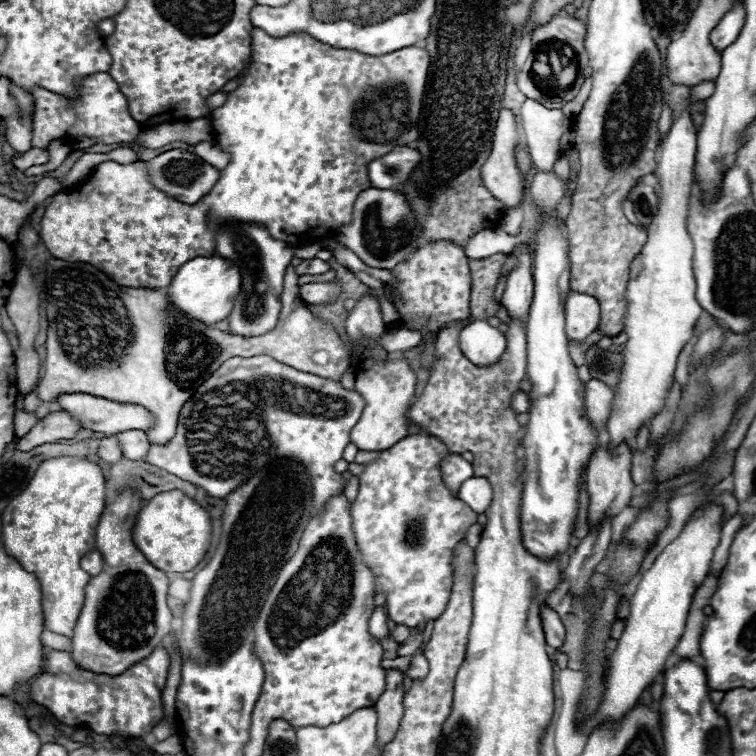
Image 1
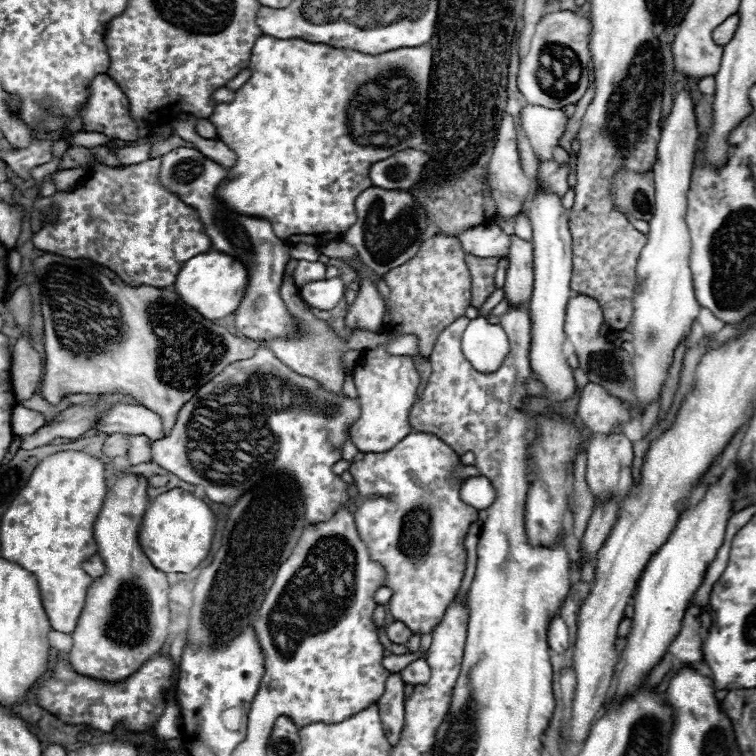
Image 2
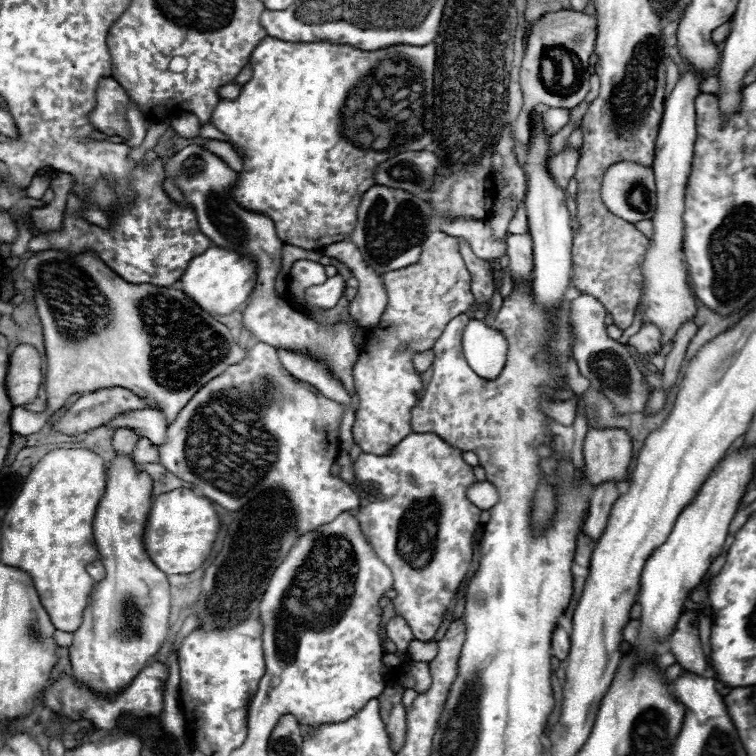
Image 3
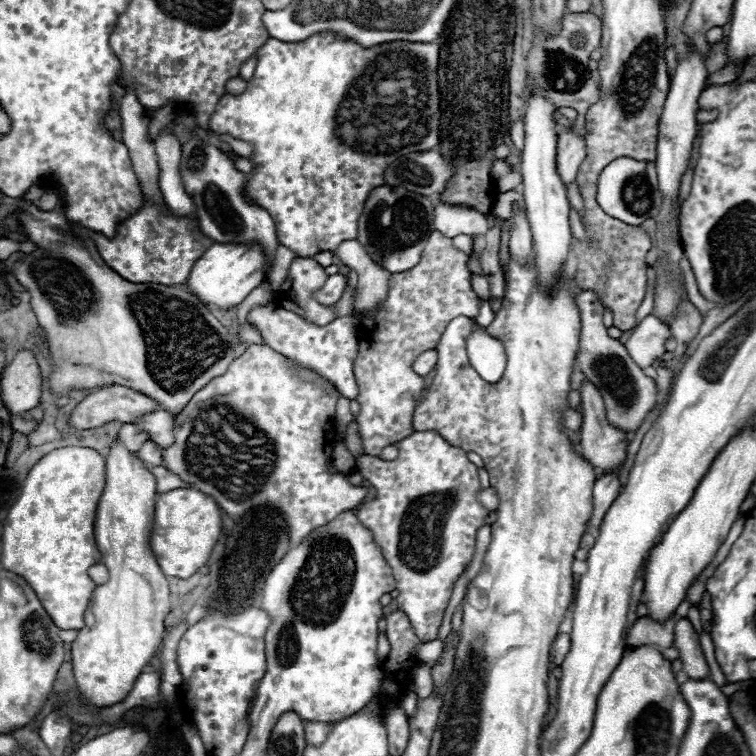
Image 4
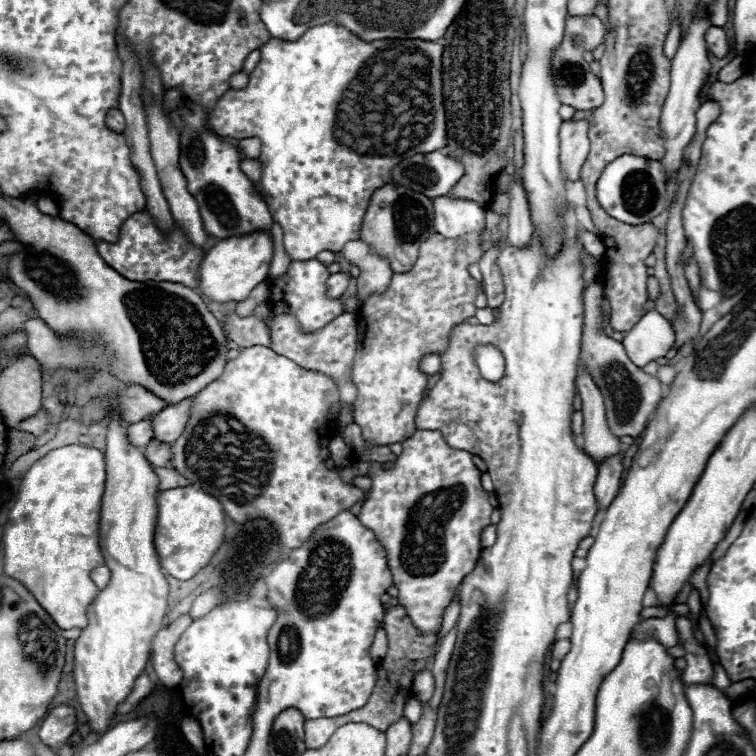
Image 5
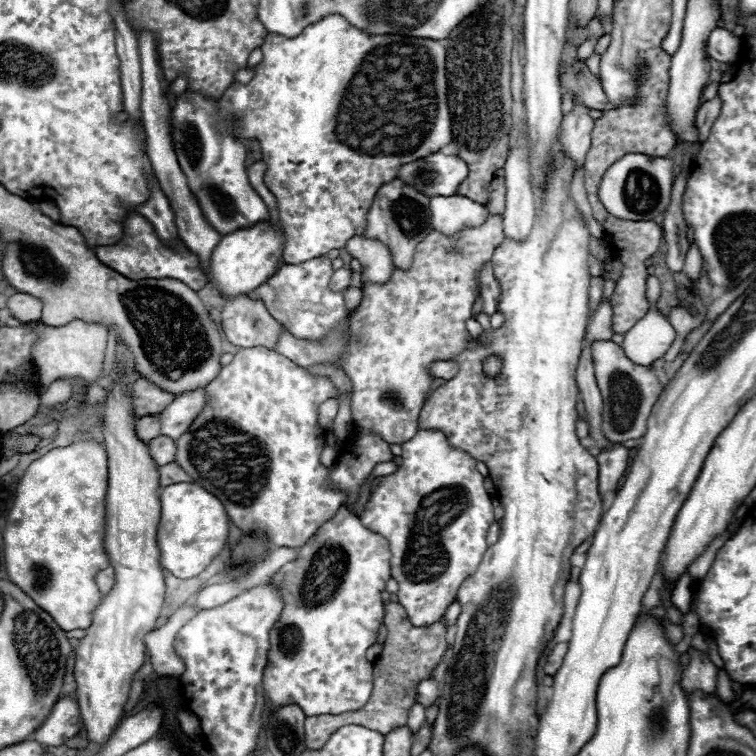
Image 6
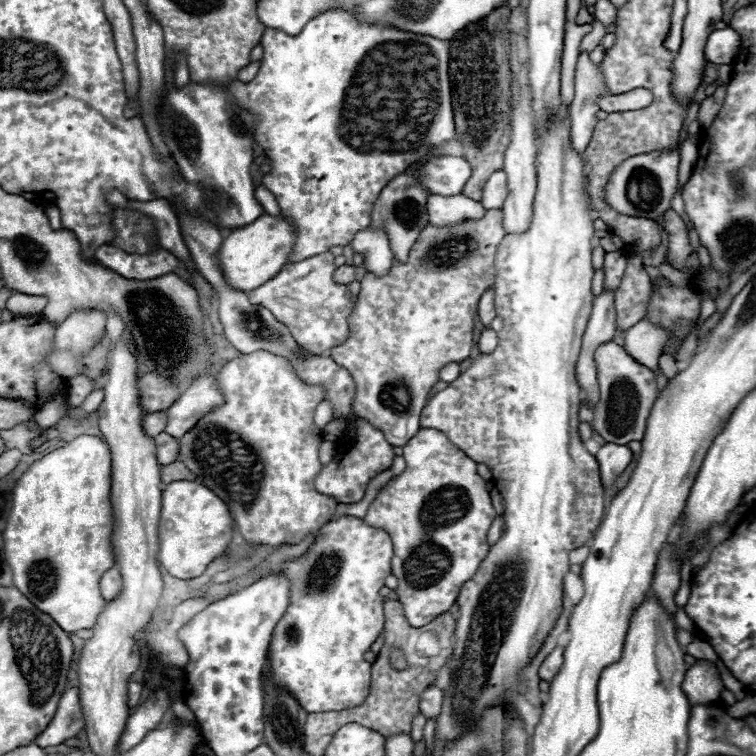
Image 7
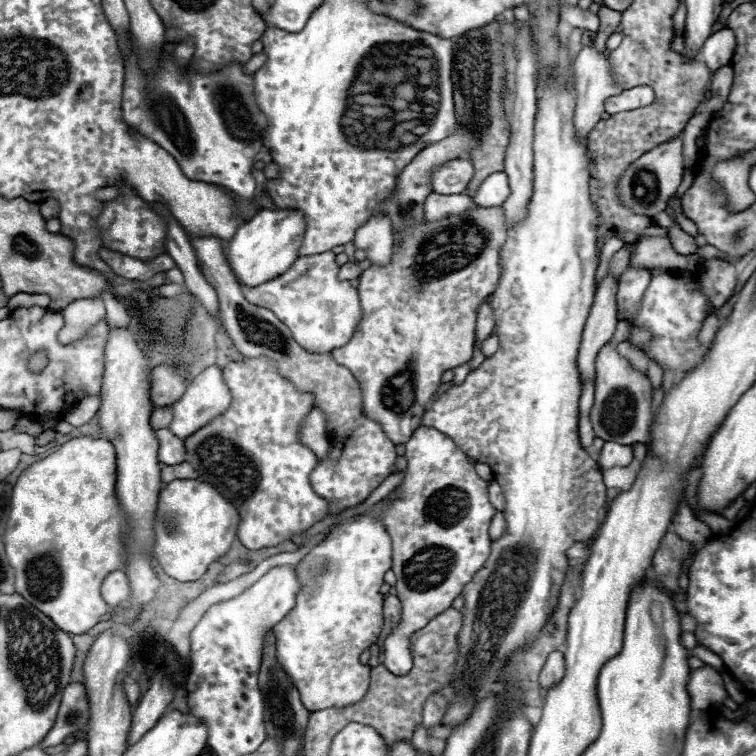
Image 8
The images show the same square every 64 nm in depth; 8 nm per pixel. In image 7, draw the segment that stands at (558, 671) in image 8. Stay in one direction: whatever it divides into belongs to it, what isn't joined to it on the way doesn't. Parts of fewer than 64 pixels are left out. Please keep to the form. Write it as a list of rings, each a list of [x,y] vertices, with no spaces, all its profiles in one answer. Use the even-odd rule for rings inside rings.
[[[556,646],[550,654],[548,654],[548,658],[542,662],[542,666],[540,666],[540,678],[542,680],[552,680],[558,672],[560,672],[560,668],[562,668],[562,656],[564,656],[564,646]]]

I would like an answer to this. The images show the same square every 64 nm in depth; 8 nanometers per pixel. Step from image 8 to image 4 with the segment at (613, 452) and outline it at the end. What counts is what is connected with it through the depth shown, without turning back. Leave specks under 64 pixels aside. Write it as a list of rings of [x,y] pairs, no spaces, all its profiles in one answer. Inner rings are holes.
[[[606,474],[594,482],[594,494],[592,494],[594,510],[588,520],[588,530],[600,530],[604,514],[618,498],[618,494],[620,494],[620,480],[616,474]]]

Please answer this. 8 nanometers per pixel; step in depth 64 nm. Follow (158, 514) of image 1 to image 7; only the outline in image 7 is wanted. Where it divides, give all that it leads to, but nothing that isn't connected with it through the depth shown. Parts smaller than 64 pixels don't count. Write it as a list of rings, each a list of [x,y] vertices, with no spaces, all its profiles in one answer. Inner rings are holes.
[[[178,480],[162,490],[162,512],[158,524],[158,562],[176,578],[198,578],[206,566],[224,554],[232,540],[234,520],[228,506],[204,484]]]

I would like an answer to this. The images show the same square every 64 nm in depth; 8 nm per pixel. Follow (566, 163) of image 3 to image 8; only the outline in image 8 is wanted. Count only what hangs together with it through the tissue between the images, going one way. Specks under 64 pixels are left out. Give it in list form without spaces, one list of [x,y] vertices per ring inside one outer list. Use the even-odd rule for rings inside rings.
[[[582,48],[574,62],[574,78],[576,78],[576,110],[574,110],[574,126],[578,138],[586,142],[588,134],[600,120],[600,114],[604,112],[604,100],[610,96],[620,94],[622,90],[614,86],[610,76],[610,64],[608,64],[608,50],[602,54],[596,52],[596,48]]]

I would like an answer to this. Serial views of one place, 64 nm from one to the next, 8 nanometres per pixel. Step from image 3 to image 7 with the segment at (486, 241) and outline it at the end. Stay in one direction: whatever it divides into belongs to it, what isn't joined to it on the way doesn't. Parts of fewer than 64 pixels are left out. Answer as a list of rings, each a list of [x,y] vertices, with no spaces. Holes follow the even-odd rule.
[[[456,194],[456,196],[434,196],[428,198],[428,212],[432,226],[456,226],[466,220],[476,220],[486,214],[480,202]]]

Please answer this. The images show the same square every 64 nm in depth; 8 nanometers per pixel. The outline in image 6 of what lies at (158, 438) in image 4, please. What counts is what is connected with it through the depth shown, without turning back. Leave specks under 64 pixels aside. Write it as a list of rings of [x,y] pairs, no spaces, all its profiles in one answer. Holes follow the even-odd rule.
[[[204,388],[178,396],[172,404],[168,404],[160,412],[160,434],[172,440],[180,438],[188,430],[196,414],[204,408],[204,404],[206,404]]]

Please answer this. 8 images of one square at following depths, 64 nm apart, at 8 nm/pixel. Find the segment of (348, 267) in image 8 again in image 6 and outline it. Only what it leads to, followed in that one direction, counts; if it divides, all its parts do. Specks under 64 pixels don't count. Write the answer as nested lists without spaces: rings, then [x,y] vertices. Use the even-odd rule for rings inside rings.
[[[346,268],[336,270],[332,274],[332,278],[330,278],[330,290],[344,292],[350,286],[350,278],[352,278],[352,270],[346,270]]]

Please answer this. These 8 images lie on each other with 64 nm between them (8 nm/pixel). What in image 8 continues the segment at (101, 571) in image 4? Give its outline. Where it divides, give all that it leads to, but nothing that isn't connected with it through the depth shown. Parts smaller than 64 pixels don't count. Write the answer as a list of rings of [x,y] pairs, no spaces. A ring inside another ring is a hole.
[[[114,570],[112,574],[108,574],[102,582],[102,598],[110,604],[110,606],[118,606],[120,602],[124,602],[130,594],[128,588],[128,580],[126,574],[122,570]]]

